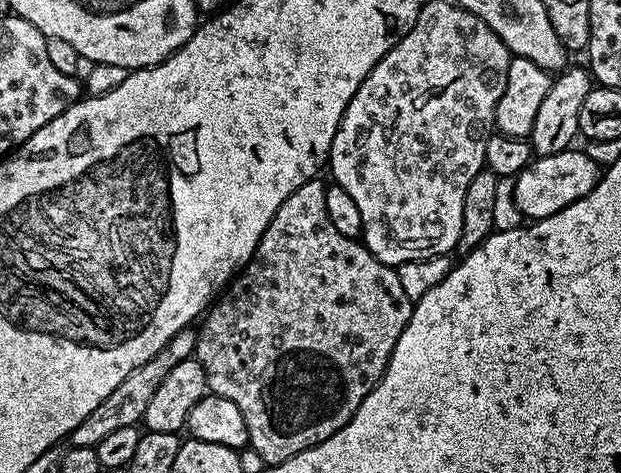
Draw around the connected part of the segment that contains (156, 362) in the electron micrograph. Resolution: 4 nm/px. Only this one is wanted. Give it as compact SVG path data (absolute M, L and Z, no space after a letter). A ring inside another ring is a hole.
M186 327L178 334L174 334L174 338L170 338L170 342L162 346L162 350L158 350L158 354L150 358L150 362L138 366L134 374L127 376L95 410L90 410L90 414L86 414L86 418L73 430L71 439L76 442L95 442L106 438L106 434L118 430L118 426L139 425L146 414L146 406L150 406L150 398L154 398L158 386L162 386L166 374L170 374L170 370L174 370L178 362L193 359L195 351L196 332L191 327Z

